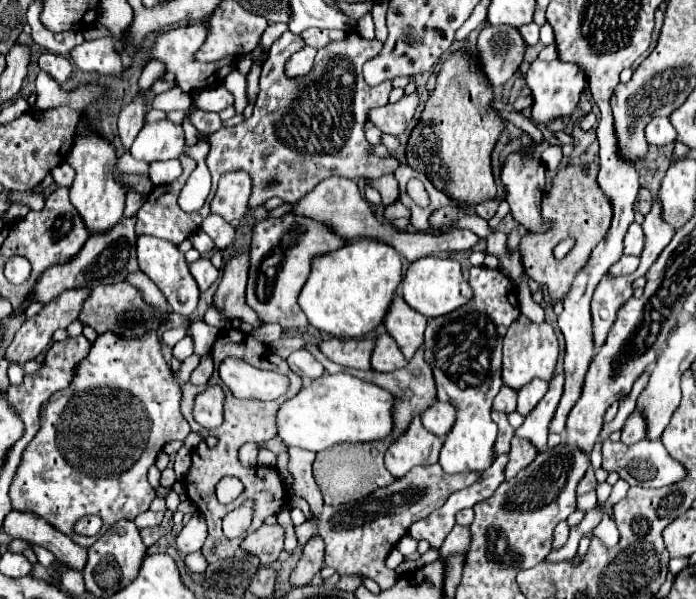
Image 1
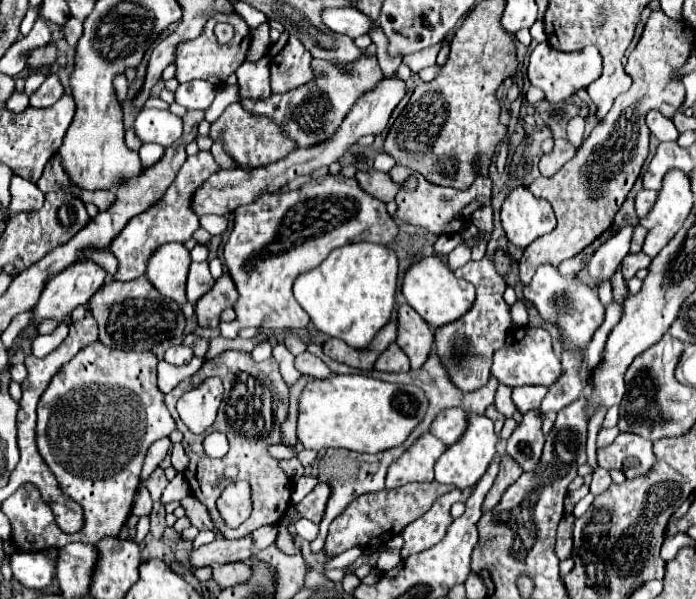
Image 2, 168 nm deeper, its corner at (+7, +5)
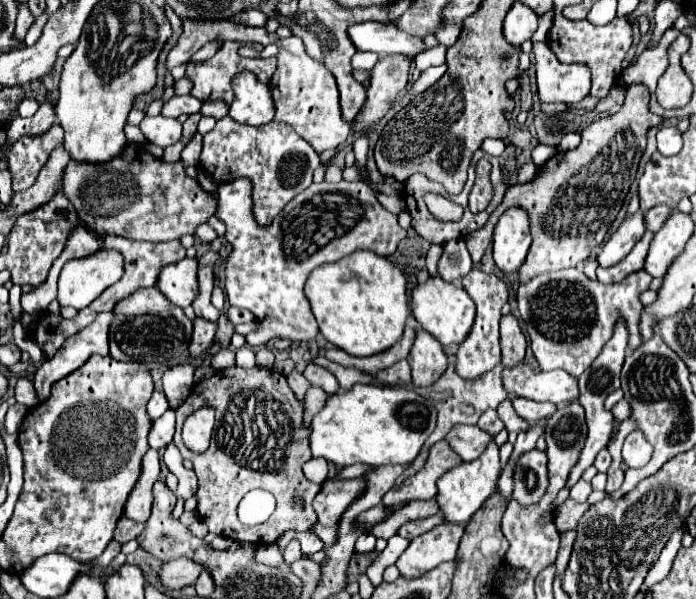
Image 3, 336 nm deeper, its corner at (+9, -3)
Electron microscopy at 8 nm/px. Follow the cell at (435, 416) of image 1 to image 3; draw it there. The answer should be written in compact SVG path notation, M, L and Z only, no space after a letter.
M455 426L447 436L447 442L465 462L473 462L493 442L493 436L477 426Z

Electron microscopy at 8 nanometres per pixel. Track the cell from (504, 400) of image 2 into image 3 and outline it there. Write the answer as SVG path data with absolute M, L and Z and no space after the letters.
M509 400L503 402L503 404L497 408L497 414L499 414L499 418L503 420L503 424L505 424L505 428L507 428L511 442L515 442L515 438L517 438L519 432L525 432L525 430L529 428L529 422L525 422L521 416L517 416L517 412L513 410L513 406L511 406Z

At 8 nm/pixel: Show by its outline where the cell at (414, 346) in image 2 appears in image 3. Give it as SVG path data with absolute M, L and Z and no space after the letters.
M425 330L417 332L407 362L413 370L413 384L421 388L435 384L435 380L441 378L441 374L447 370L447 356L443 346Z

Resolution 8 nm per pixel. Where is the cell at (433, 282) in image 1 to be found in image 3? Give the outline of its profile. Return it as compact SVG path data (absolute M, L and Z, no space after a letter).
M439 276L429 278L425 284L413 288L411 306L413 306L413 316L423 326L423 330L435 336L443 346L463 342L475 320L475 304L471 296L463 288L457 288Z

